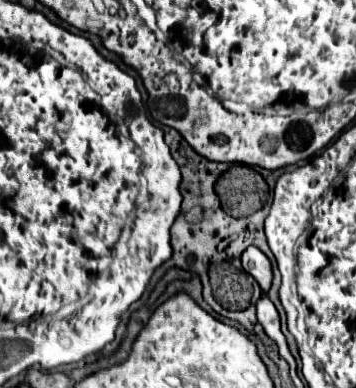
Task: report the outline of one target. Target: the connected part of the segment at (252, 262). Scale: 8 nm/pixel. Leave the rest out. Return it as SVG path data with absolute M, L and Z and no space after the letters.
M249 246L249 248L243 252L241 262L243 262L245 272L249 272L249 274L257 280L257 284L261 286L261 290L267 294L269 288L271 288L271 280L273 280L269 258L267 258L259 248Z

